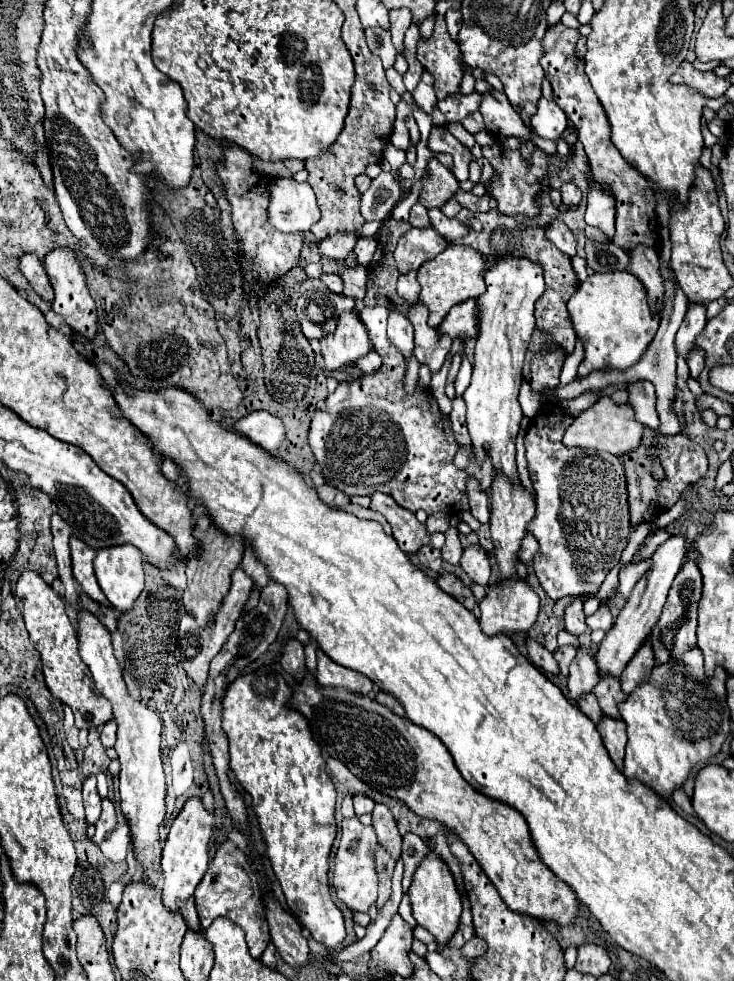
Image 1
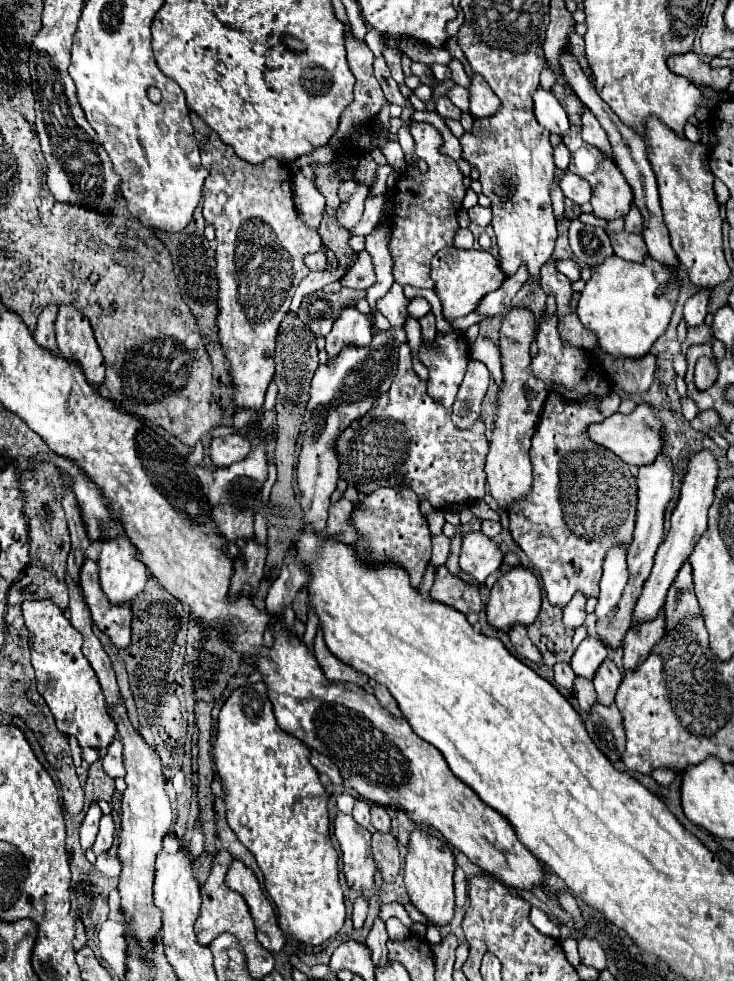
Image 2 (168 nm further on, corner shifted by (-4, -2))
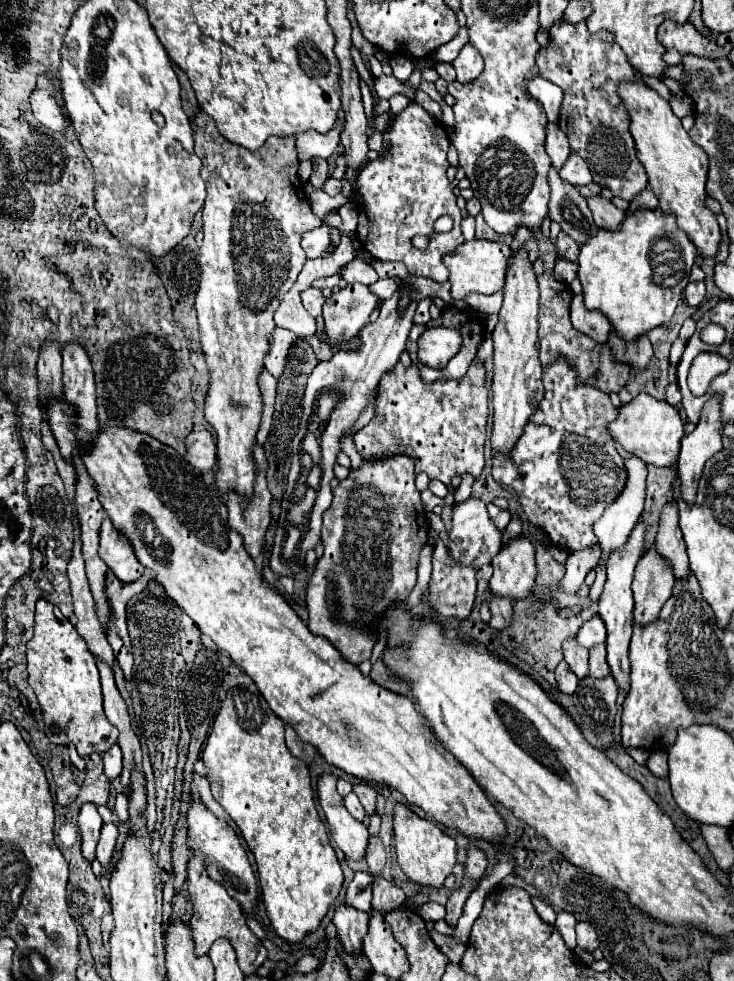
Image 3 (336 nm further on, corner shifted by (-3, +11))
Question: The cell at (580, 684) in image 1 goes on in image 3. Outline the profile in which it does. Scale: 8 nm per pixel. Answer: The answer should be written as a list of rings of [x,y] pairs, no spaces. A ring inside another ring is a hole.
[[[593,616],[591,620],[587,620],[579,634],[577,634],[577,642],[583,646],[583,648],[591,648],[595,646],[597,642],[605,642],[605,624],[599,616]]]

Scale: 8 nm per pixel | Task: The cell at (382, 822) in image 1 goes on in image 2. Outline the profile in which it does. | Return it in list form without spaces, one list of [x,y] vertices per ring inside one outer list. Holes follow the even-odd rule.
[[[372,805],[370,807],[370,815],[372,815],[372,825],[376,827],[376,831],[382,831],[382,833],[390,831],[390,817],[388,817],[384,807]]]

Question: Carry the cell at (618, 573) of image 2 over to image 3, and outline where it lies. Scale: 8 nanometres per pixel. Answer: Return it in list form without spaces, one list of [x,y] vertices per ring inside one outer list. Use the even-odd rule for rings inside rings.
[[[633,456],[625,460],[625,468],[627,468],[627,486],[623,494],[611,506],[607,506],[603,518],[599,518],[599,522],[595,524],[595,536],[599,538],[602,550],[599,566],[606,566],[609,554],[615,548],[621,548],[623,542],[627,542],[627,534],[633,530],[635,522],[639,520],[639,514],[643,512],[645,476],[647,476],[645,462]]]

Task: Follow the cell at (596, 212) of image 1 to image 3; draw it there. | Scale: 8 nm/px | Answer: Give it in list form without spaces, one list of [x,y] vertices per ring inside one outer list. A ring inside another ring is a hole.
[[[559,22],[551,32],[549,48],[539,52],[537,66],[543,78],[555,82],[565,92],[559,128],[567,134],[571,152],[585,158],[593,180],[601,188],[609,188],[613,196],[627,202],[633,200],[647,188],[647,174],[637,158],[635,142],[629,132],[631,118],[619,96],[619,84],[635,80],[635,72],[627,66],[623,50],[619,50],[619,46],[607,46],[603,34],[591,34],[585,22]]]

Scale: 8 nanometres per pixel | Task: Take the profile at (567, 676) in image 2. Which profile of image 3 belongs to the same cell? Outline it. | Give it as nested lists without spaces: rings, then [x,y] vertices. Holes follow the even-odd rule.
[[[559,662],[559,666],[555,668],[555,678],[557,678],[557,686],[561,692],[565,694],[573,694],[577,688],[577,676],[571,672],[571,668],[567,666],[567,662]]]

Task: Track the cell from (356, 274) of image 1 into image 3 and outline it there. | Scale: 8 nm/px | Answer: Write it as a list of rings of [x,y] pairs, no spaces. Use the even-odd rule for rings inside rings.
[[[315,158],[315,160],[313,160],[313,174],[311,174],[311,178],[309,178],[309,184],[311,184],[313,188],[321,190],[323,184],[327,182],[327,178],[329,178],[329,164],[327,164],[327,160]]]

